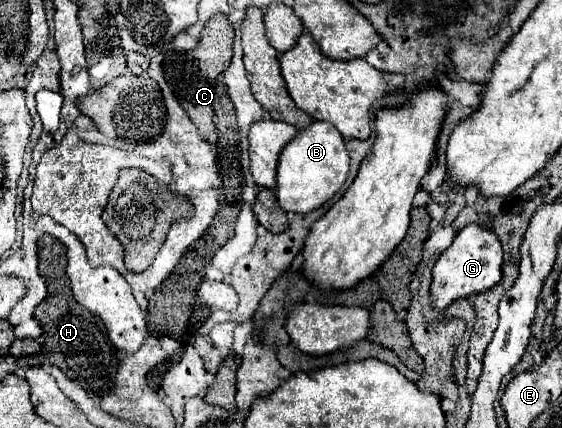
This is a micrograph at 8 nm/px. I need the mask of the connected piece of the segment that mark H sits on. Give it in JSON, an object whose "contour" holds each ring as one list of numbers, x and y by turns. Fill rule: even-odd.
{"contour":[[39,242,39,274,43,274,45,282,47,282,47,298,35,308,35,320,39,320,43,334,39,338,41,342,41,352,33,354,33,356,23,356,17,360,19,366,59,366,69,378,77,380,85,390,91,390,95,394,103,394,113,386,113,376,117,370,117,350,113,348,111,340,107,338,107,330,101,322,99,316,91,314,87,308,83,308,81,304,75,302,71,288,69,288,69,280,65,274,65,252,61,250,63,246,59,246,57,242,47,242,47,250,43,248,43,242]]}

